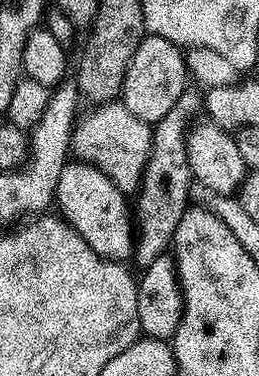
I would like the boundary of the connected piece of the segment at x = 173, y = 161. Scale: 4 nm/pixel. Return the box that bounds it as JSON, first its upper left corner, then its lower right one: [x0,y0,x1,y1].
[132,87,203,267]

